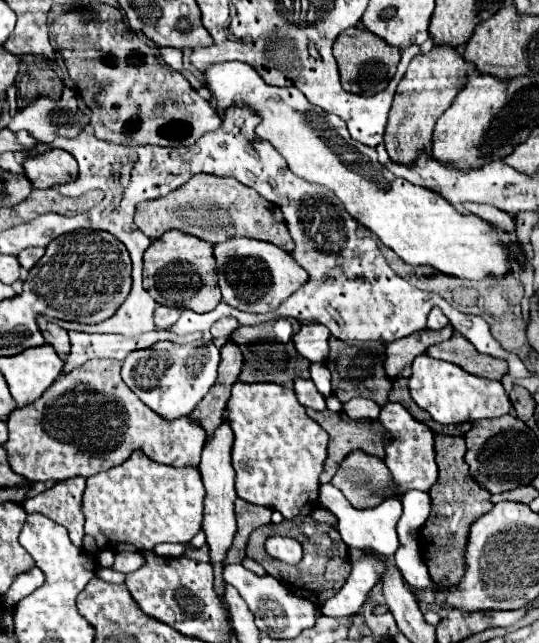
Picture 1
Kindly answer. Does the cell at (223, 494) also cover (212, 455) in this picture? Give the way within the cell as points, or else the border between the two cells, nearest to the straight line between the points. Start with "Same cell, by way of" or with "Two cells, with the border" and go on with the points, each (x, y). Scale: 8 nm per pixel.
Same cell, by way of (220, 478)

